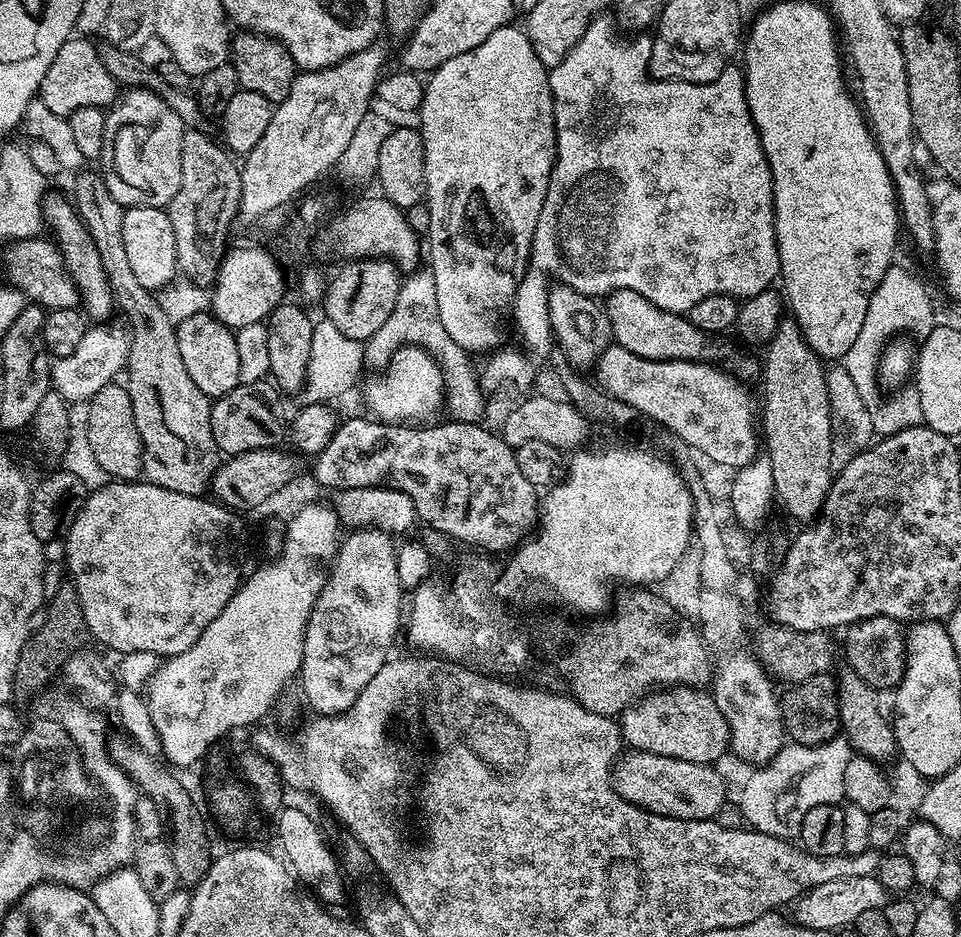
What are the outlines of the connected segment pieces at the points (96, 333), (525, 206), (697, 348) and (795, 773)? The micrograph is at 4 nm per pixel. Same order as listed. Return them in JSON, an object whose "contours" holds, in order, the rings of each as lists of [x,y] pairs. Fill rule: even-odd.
{"contours":[[[[92,326],[82,334],[82,342],[74,349],[74,354],[53,359],[50,364],[50,384],[54,392],[67,401],[69,405],[83,405],[91,400],[102,386],[113,383],[116,376],[125,371],[128,363],[128,345],[130,336],[120,328],[104,328],[108,326]]],[[[507,26],[495,29],[480,46],[459,54],[443,62],[440,68],[427,77],[424,89],[424,101],[418,111],[418,131],[424,139],[424,157],[426,158],[426,205],[428,204],[428,242],[426,238],[426,256],[432,259],[430,268],[434,274],[434,290],[438,290],[438,298],[442,303],[438,306],[438,318],[442,318],[442,326],[446,326],[446,334],[458,342],[465,352],[475,354],[480,346],[484,350],[496,350],[501,347],[504,335],[510,328],[510,313],[516,302],[516,291],[520,279],[530,267],[532,239],[538,226],[538,214],[542,214],[542,202],[546,202],[546,190],[550,182],[552,164],[556,160],[556,123],[554,122],[554,102],[548,81],[549,69],[538,62],[538,54],[534,54],[534,46],[530,42],[527,31],[523,27]],[[448,300],[464,300],[464,304],[456,304],[451,308]],[[480,307],[481,320],[472,321],[468,317],[468,308]],[[472,336],[480,336],[480,344]]],[[[623,288],[617,292],[609,292],[606,311],[612,327],[613,341],[639,358],[716,362],[720,355],[728,356],[732,352],[730,345],[720,345],[716,341],[719,339],[692,324],[687,315],[662,310],[642,298],[642,294],[634,294],[634,290]]],[[[844,738],[828,740],[824,744],[782,747],[771,763],[751,771],[749,779],[741,787],[743,821],[753,831],[771,836],[790,838],[797,835],[807,810],[844,800],[846,762],[850,762],[852,755],[852,745]]]]}

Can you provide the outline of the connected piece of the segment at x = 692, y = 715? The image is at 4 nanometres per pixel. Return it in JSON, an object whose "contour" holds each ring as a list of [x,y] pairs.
{"contour":[[[664,686],[653,690],[624,709],[618,717],[618,723],[622,740],[637,746],[642,752],[662,754],[666,758],[682,758],[682,762],[713,765],[729,751],[728,721],[715,705],[714,696],[704,688]]]}

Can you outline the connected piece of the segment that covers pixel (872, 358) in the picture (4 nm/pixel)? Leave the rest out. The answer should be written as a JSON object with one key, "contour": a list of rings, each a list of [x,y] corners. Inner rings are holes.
{"contour":[[[888,268],[886,274],[882,274],[882,282],[878,282],[874,294],[868,297],[866,322],[862,322],[862,331],[858,333],[858,338],[854,338],[854,346],[850,346],[850,350],[842,358],[844,367],[849,371],[850,377],[854,378],[862,402],[868,408],[877,437],[893,436],[907,428],[915,428],[923,421],[922,403],[919,402],[915,387],[901,387],[893,391],[896,393],[889,400],[880,400],[876,384],[878,385],[880,357],[889,343],[903,337],[900,336],[903,332],[913,332],[917,338],[923,338],[933,325],[934,307],[932,308],[932,296],[928,293],[927,286],[904,268]]]}

